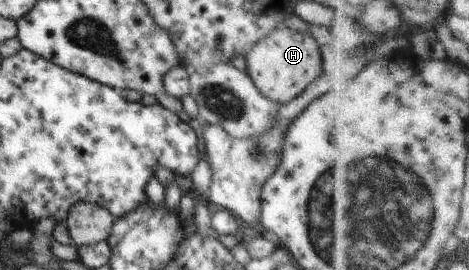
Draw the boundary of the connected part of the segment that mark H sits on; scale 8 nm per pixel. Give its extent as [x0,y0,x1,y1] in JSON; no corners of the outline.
[244,26,322,104]

